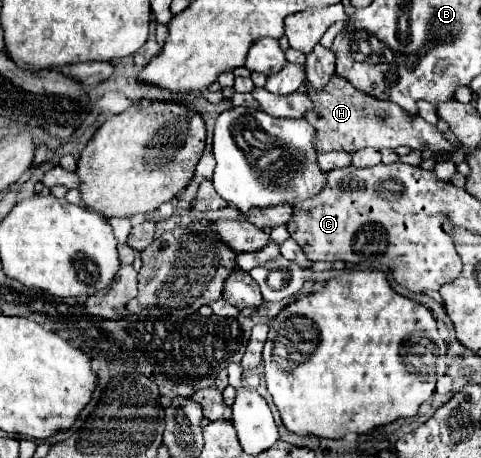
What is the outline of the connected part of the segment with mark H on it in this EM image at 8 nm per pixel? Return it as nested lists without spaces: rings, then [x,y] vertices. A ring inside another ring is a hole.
[[[334,74],[322,92],[308,92],[314,110],[308,112],[304,118],[316,128],[316,146],[320,150],[362,150],[362,148],[398,148],[408,146],[410,150],[430,150],[430,152],[456,152],[458,146],[450,144],[436,126],[428,124],[420,116],[408,118],[402,108],[392,102],[380,102],[366,94],[360,94],[350,82],[342,80],[342,76]],[[328,86],[334,86],[330,92]]]

